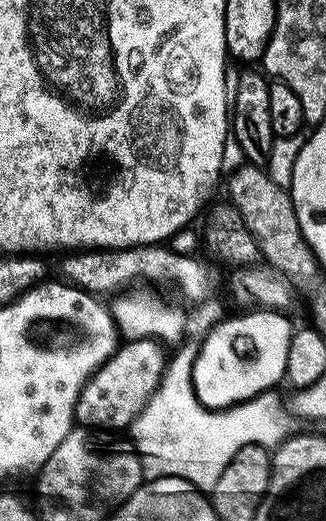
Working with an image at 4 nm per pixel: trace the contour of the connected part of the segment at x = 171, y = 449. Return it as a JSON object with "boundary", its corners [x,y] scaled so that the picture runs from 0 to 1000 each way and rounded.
{"boundary":[[[564,668],[537,685],[518,689],[515,704],[503,710],[503,722],[479,754],[448,772],[448,779],[423,795],[423,802],[399,823],[399,843],[417,856],[417,868],[429,873],[429,885],[442,891],[442,912],[454,921],[482,921],[500,914],[531,914],[580,921],[604,940],[638,948],[647,946],[656,925],[681,917],[681,902],[758,852],[798,852],[807,860],[834,864],[871,850],[887,835],[887,793],[877,789],[874,770],[859,770],[844,750],[825,749],[807,760],[782,760],[712,783],[635,783],[607,772],[589,739],[589,695],[595,689],[592,670]]]}

